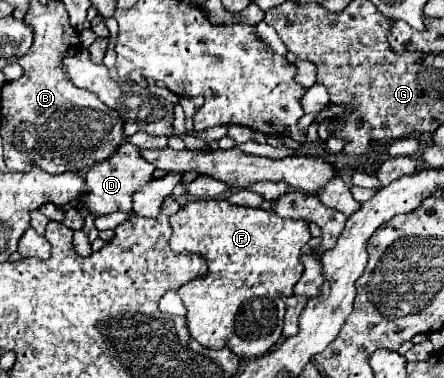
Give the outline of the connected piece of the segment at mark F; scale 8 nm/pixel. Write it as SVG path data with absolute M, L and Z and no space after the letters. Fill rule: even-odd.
M208 199L208 201L190 201L176 215L170 217L172 237L170 247L174 253L200 253L208 261L210 273L204 279L194 279L184 285L178 293L188 309L188 329L194 339L204 347L220 349L230 347L238 357L252 359L268 353L282 337L284 327L284 297L292 295L294 285L302 275L300 249L310 241L310 229L306 221L282 219L276 213L268 213L252 207L230 205L228 201Z

